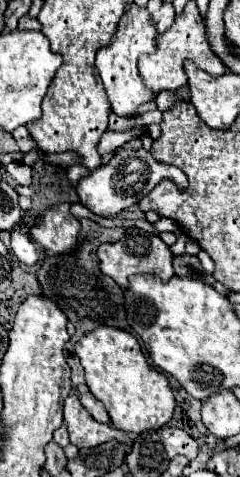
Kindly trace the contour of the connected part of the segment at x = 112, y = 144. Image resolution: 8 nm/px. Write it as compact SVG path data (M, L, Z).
M137 125L133 129L127 129L127 131L111 131L107 129L103 135L101 135L101 141L99 141L99 155L105 155L109 151L115 151L119 149L121 145L125 145L127 141L131 141L133 137L139 137L141 133L145 133L145 125Z

